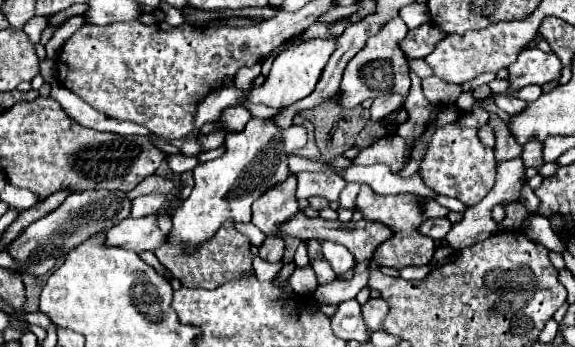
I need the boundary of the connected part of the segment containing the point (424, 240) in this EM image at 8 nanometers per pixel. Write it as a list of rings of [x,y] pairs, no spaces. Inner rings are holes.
[[[367,184],[361,186],[361,192],[357,194],[355,200],[355,210],[361,210],[363,220],[367,222],[379,222],[387,228],[391,228],[393,236],[377,246],[373,252],[373,262],[377,266],[389,266],[395,270],[401,270],[405,266],[423,266],[429,264],[435,252],[435,242],[429,240],[427,236],[419,234],[417,228],[423,224],[425,216],[421,216],[421,198],[413,194],[397,194],[397,196],[379,196],[375,194]]]

